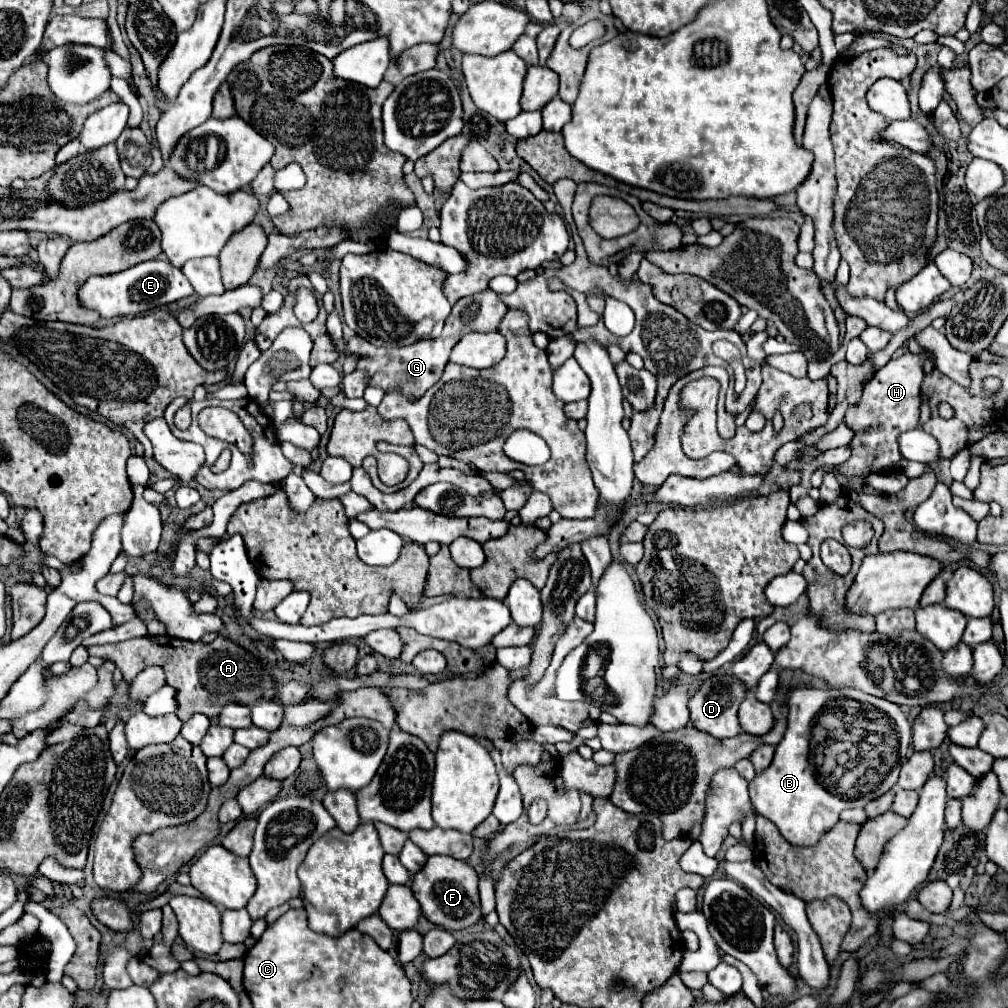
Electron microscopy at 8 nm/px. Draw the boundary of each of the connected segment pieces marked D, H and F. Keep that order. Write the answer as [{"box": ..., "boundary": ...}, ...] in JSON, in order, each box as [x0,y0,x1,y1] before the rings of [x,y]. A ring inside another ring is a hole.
[{"box":[688,675,746,739],"boundary":[[[712,675],[702,683],[702,687],[696,691],[696,695],[690,699],[688,709],[690,709],[690,721],[698,731],[710,733],[716,739],[726,739],[726,737],[736,737],[740,733],[740,723],[736,717],[736,711],[746,695],[746,687],[734,679],[732,675]]]},{"box":[812,353,924,487],"boundary":[[[906,353],[900,359],[892,359],[886,367],[876,371],[872,381],[864,387],[862,397],[856,405],[848,407],[844,423],[856,431],[854,439],[850,441],[850,459],[842,465],[822,465],[812,473],[812,485],[820,487],[824,473],[832,471],[834,475],[846,477],[846,479],[860,479],[866,481],[872,473],[892,473],[898,467],[898,461],[902,461],[902,453],[898,447],[898,437],[904,431],[910,431],[918,425],[920,415],[920,383],[924,377],[922,371],[922,359],[918,355]]]},{"box":[412,855,480,929],"boundary":[[[430,855],[426,865],[416,873],[412,883],[412,893],[418,899],[422,913],[436,925],[446,929],[464,929],[480,921],[480,899],[478,899],[478,875],[476,871],[446,855]]]}]

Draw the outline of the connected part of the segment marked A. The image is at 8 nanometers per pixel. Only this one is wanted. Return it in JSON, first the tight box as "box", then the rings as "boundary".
{"box":[88,635,274,721],"boundary":[[[170,635],[160,637],[140,637],[138,641],[126,643],[112,643],[112,645],[98,645],[88,647],[90,655],[108,657],[116,663],[116,667],[126,675],[134,677],[148,665],[160,665],[166,673],[166,683],[178,689],[178,703],[180,711],[176,713],[182,721],[186,721],[192,713],[204,713],[208,717],[218,717],[226,703],[242,703],[254,705],[266,689],[274,687],[274,679],[268,675],[266,665],[250,655],[240,645],[218,637],[210,645],[200,641],[190,643],[184,639],[176,639]]]}

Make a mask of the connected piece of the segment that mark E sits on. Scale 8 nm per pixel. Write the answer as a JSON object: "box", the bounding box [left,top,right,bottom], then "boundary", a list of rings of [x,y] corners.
{"box":[78,261,194,319],"boundary":[[[144,261],[140,265],[134,265],[122,273],[112,275],[94,275],[82,287],[78,287],[78,301],[82,307],[96,311],[102,319],[112,319],[120,315],[136,315],[144,311],[152,311],[156,307],[180,301],[194,295],[192,285],[184,279],[182,271],[168,261]]]}

